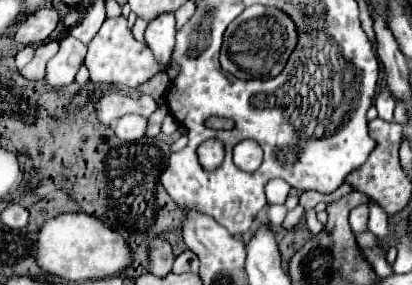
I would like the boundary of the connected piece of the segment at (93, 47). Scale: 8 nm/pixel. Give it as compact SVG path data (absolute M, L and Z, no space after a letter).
M112 17L112 19L106 19L100 27L100 31L94 35L94 39L88 43L88 55L86 55L86 67L90 71L90 79L94 83L120 83L120 85L126 85L130 89L138 89L142 83L150 81L156 73L162 73L162 71L168 71L170 69L170 63L168 67L166 65L160 65L160 61L156 61L156 57L152 55L152 51L146 47L144 41L136 41L130 27L128 27L128 21L126 17Z

